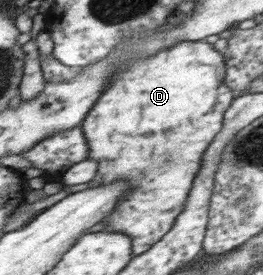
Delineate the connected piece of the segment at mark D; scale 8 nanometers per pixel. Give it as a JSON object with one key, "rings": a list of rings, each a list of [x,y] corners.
{"rings":[[[204,40],[200,41],[177,41],[177,43],[173,43],[171,47],[167,47],[167,49],[161,49],[161,51],[155,51],[155,55],[149,55],[149,57],[135,57],[135,59],[129,59],[129,61],[125,61],[125,63],[117,63],[117,67],[113,67],[113,69],[117,68],[118,71],[115,72],[112,75],[112,79],[110,80],[110,83],[108,84],[108,87],[104,91],[103,94],[100,95],[100,99],[97,100],[97,103],[95,103],[94,107],[89,111],[89,115],[85,116],[84,121],[80,123],[81,132],[84,135],[84,139],[86,141],[89,141],[87,143],[89,151],[91,151],[91,155],[87,155],[87,159],[93,159],[93,161],[97,161],[97,173],[95,173],[95,176],[91,178],[87,182],[88,189],[93,189],[93,187],[101,187],[101,185],[109,185],[111,181],[117,181],[117,179],[125,179],[127,181],[127,185],[129,185],[129,196],[127,196],[127,199],[123,198],[121,200],[121,207],[117,207],[116,209],[113,209],[109,214],[108,217],[105,217],[101,224],[105,224],[103,228],[101,228],[101,231],[109,231],[109,233],[123,233],[123,235],[129,236],[129,239],[132,240],[132,255],[133,257],[135,255],[143,254],[144,251],[147,251],[151,246],[155,245],[156,242],[159,242],[161,239],[161,235],[165,235],[165,233],[168,233],[170,230],[169,227],[173,225],[173,221],[175,221],[175,217],[177,215],[181,215],[182,211],[185,207],[185,199],[188,199],[189,191],[192,189],[192,183],[193,177],[195,177],[195,173],[197,171],[200,171],[199,165],[201,165],[201,159],[205,155],[206,151],[208,150],[209,145],[212,143],[212,140],[215,138],[215,136],[219,133],[220,128],[223,126],[223,116],[224,112],[227,110],[227,107],[229,106],[229,103],[231,102],[231,99],[233,99],[233,95],[231,95],[231,89],[225,85],[224,80],[226,77],[223,77],[223,75],[226,75],[225,67],[223,67],[223,61],[221,61],[221,55],[219,53],[215,53],[213,49],[211,49],[211,45],[209,43],[205,42]]]}

